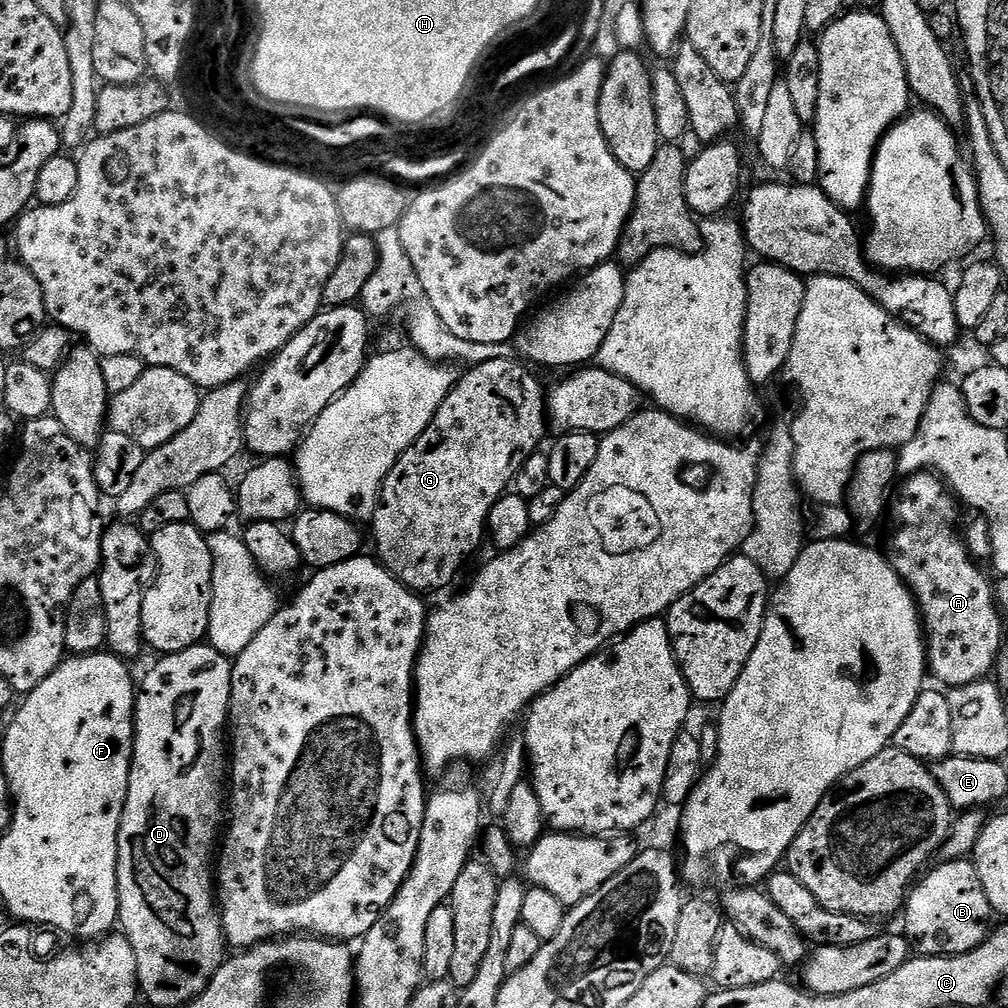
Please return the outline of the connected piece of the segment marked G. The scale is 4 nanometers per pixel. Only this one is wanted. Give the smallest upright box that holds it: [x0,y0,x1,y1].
[370,359,546,594]

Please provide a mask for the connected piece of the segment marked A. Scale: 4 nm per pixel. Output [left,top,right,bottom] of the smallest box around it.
[882,470,1005,689]

